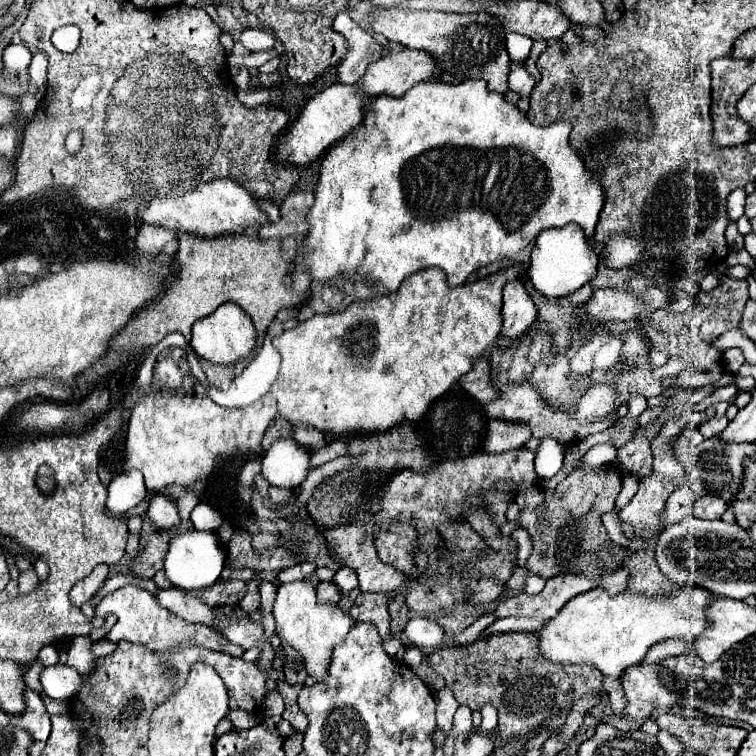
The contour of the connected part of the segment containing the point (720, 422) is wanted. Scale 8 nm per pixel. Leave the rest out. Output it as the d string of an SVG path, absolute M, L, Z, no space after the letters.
M712 417L712 419L704 421L704 423L698 427L698 431L700 431L704 437L714 437L714 435L722 433L722 431L726 429L726 425L728 425L728 419L726 419L726 417L722 417L722 419Z

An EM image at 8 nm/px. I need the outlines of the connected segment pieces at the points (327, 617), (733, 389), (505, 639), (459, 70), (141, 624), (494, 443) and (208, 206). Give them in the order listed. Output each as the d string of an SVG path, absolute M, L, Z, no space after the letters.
M292 581L278 587L274 601L276 627L280 629L282 643L294 647L304 661L306 673L316 681L324 681L330 669L330 657L338 643L342 643L348 631L354 627L354 619L336 605L324 605L316 601L316 587L308 581Z
M736 385L720 387L713 394L704 399L704 401L695 404L692 409L694 411L704 411L718 401L731 401L738 394L738 392L739 391Z
M534 633L490 635L468 647L440 647L430 655L430 665L446 681L460 705L468 705L472 711L480 711L486 703L496 705L498 727L494 735L502 739L522 737L562 709L570 709L582 695L604 693L604 675L596 667L548 663L538 653L536 643Z
M390 7L374 11L372 29L390 41L398 41L410 49L424 49L436 57L438 67L456 75L458 81L484 79L490 91L508 91L510 57L506 51L506 33L502 23L488 13L440 13L440 11L410 11Z
M126 585L120 587L112 593L108 593L95 608L95 615L116 615L118 621L112 627L108 639L112 643L118 641L130 641L130 643L138 643L138 645L146 645L152 651L168 651L170 647L176 645L200 645L204 649L212 649L212 651L220 651L220 653L228 653L234 657L242 657L242 649L240 645L230 643L228 639L224 639L216 629L208 627L208 625L200 625L200 623L188 623L184 619L180 619L178 615L170 613L168 609L160 607L156 603L156 597L152 593L148 593L142 587L136 585Z
M492 419L484 449L488 453L502 453L508 449L520 449L526 445L526 441L530 437L532 437L532 431L530 431L530 427L526 427L526 423Z
M212 179L180 197L154 199L138 209L138 217L148 225L176 229L178 233L194 233L204 239L214 239L224 233L242 233L250 225L266 225L268 215L258 207L258 201L232 179Z

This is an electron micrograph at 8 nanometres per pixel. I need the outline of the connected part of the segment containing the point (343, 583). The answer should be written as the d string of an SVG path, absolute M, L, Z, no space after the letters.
M340 567L332 579L336 583L336 587L340 589L342 595L348 595L356 585L358 585L358 579L356 579L356 573L350 569L350 567Z

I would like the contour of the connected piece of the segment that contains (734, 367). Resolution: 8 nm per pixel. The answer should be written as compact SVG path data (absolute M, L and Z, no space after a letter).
M740 349L724 351L724 367L726 367L726 371L736 373L740 365L742 365L742 351Z

